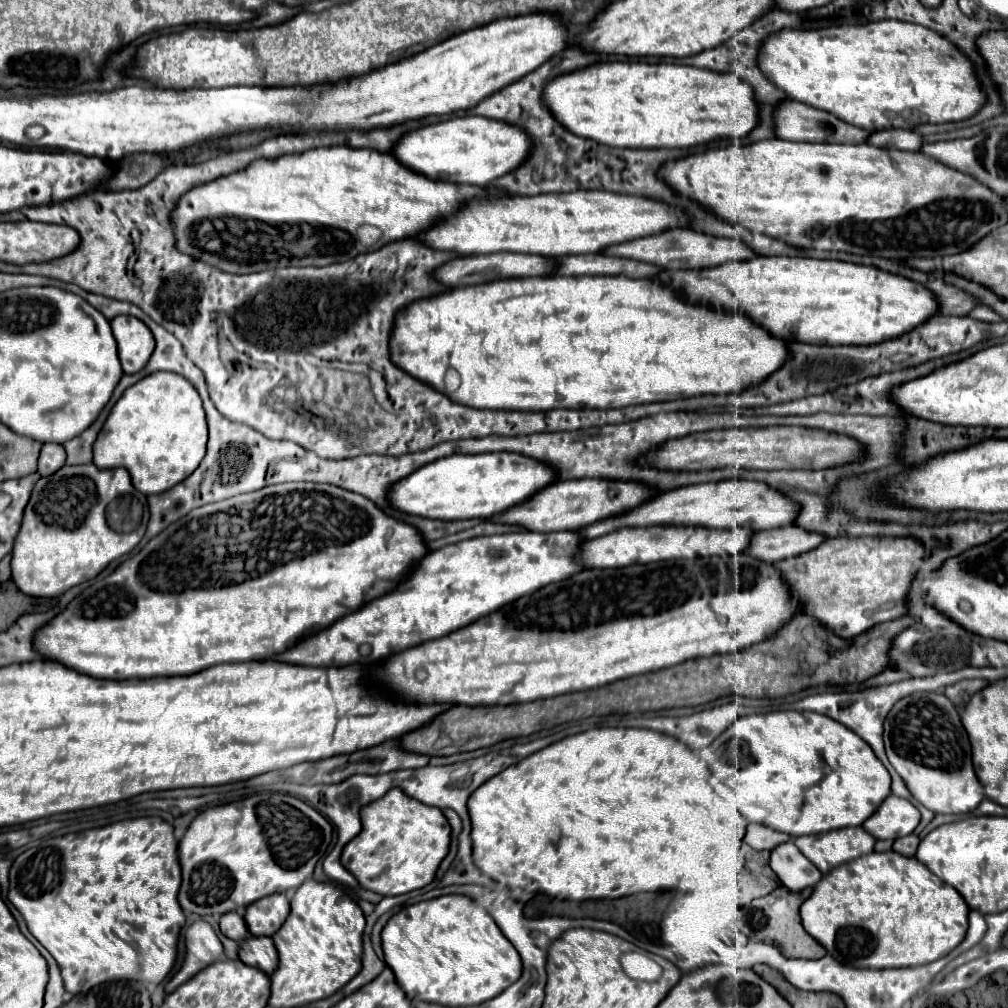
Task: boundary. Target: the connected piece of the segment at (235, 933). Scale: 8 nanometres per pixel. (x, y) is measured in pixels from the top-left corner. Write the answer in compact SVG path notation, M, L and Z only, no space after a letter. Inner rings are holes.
M224 913L220 917L220 931L228 939L234 939L234 941L242 941L248 935L246 923L244 923L244 919L238 913Z

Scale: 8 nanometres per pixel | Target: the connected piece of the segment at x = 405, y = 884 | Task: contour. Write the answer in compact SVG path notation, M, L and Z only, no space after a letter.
M390 789L382 799L362 807L360 815L364 829L344 847L342 863L348 871L354 871L362 887L380 895L402 895L414 889L422 889L434 881L436 871L450 849L450 823L440 809L408 797L402 789Z

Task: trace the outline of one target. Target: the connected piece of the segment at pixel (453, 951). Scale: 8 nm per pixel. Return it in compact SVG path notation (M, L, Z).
M444 895L404 907L382 929L382 949L386 965L394 971L396 981L410 999L438 1005L478 1005L516 983L522 975L522 961L514 945L504 937L494 919L466 895Z

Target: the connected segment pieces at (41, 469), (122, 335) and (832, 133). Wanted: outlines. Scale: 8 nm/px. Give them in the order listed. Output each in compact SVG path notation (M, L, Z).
M46 443L40 451L40 459L38 459L38 473L42 477L54 475L58 469L62 469L66 463L66 451L62 445L58 443Z
M120 315L110 321L114 337L118 341L118 355L124 373L138 373L154 351L152 331L136 317Z
M788 101L780 103L780 107L774 113L776 121L776 137L786 141L814 141L814 143L866 143L870 131L850 125L838 117L834 117L828 111L810 107L800 101Z

